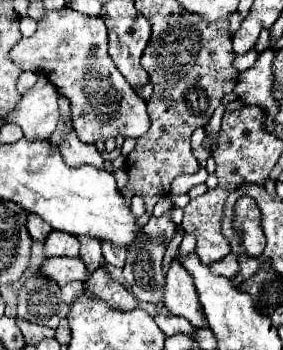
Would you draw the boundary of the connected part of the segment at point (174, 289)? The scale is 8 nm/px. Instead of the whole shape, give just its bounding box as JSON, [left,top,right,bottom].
[165,261,205,327]

